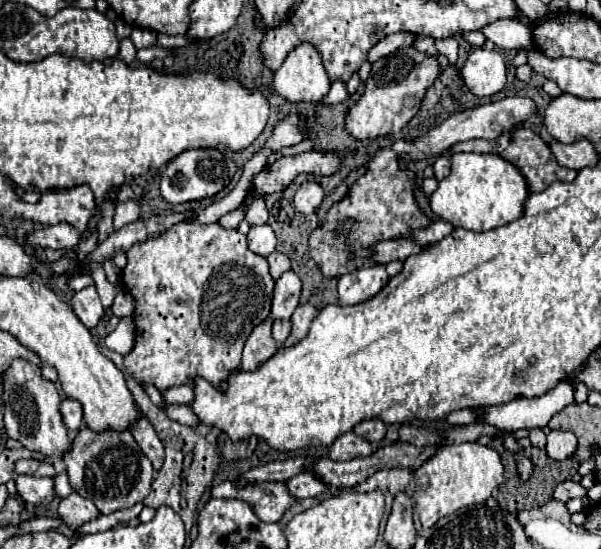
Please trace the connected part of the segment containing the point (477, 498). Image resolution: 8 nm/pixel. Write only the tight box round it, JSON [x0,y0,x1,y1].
[414,443,504,527]

